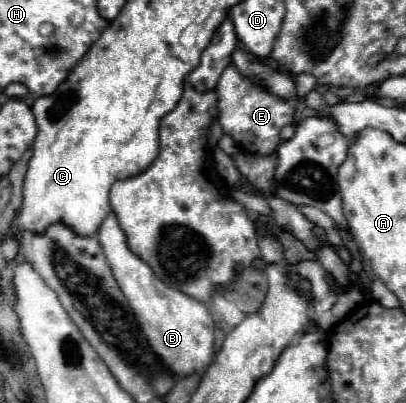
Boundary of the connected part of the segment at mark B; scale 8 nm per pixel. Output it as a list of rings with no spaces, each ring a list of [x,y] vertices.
[[[109,213],[109,217],[99,227],[97,239],[153,353],[157,353],[157,357],[161,357],[161,361],[165,361],[165,365],[169,365],[169,369],[173,369],[177,377],[187,377],[189,373],[205,373],[215,355],[215,325],[207,305],[163,283],[147,263],[143,263],[135,253],[131,253],[125,241],[125,233],[121,231],[113,213]]]

